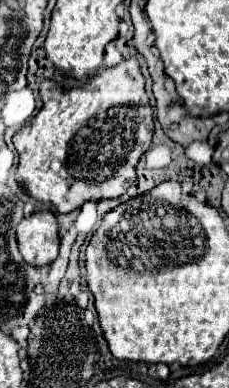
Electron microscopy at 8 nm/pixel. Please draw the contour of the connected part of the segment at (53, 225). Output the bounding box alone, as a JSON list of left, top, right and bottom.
[16,211,58,265]

